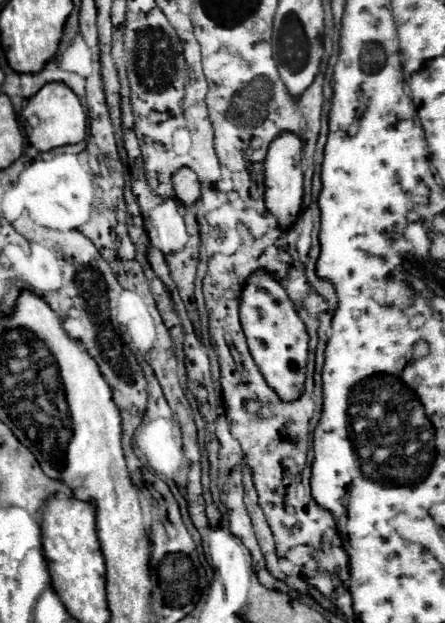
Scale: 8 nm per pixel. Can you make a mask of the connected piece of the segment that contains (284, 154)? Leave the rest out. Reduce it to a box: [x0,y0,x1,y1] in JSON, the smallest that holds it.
[264,132,302,228]

